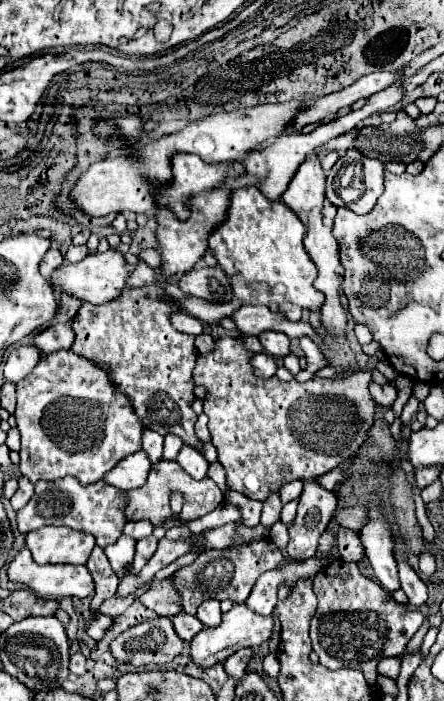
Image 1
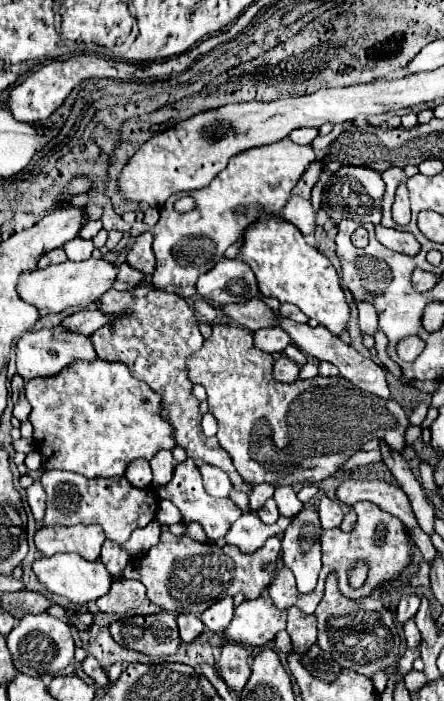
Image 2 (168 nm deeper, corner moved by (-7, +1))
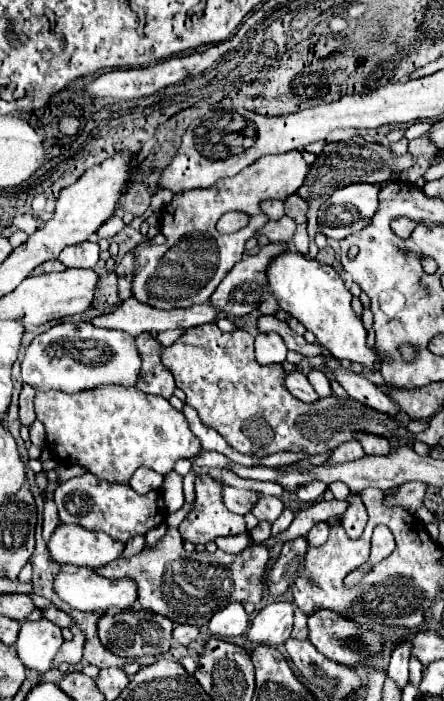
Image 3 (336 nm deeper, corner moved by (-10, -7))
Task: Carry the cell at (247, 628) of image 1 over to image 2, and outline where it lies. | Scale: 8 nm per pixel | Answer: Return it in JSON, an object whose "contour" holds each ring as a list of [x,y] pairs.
{"contour":[[[269,597],[243,601],[235,607],[233,621],[223,633],[223,643],[239,643],[243,647],[267,645],[277,631],[285,629],[287,611],[273,607]]]}

